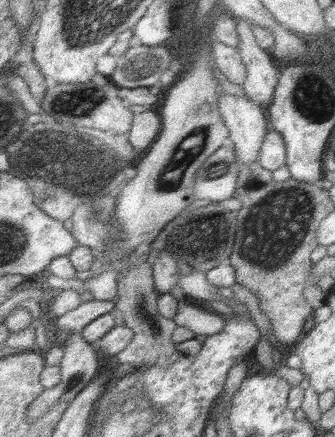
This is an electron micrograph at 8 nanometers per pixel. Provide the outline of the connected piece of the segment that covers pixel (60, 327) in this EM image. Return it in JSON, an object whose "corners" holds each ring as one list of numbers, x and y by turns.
{"corners":[[89,300,79,304,75,310,67,312,65,316,59,316,53,320,53,332,57,332,57,336,63,336,65,332,77,330,81,332,91,320,109,314,115,310,117,302,107,302,107,300]]}

